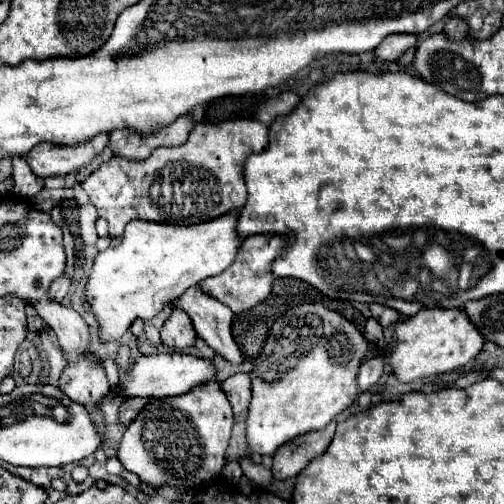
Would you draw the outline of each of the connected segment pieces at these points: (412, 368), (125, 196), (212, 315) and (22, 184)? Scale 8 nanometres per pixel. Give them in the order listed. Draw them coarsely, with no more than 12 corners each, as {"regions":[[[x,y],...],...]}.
{"regions":[[[464,307],[396,325],[400,381],[462,369],[484,345]],[[254,119],[194,125],[180,147],[112,157],[82,183],[110,235],[196,225],[246,201]],[[198,287],[180,309],[196,335],[232,365],[246,363],[232,337],[234,313]],[[12,157],[14,191],[20,201],[32,199],[44,181],[22,157]]]}

